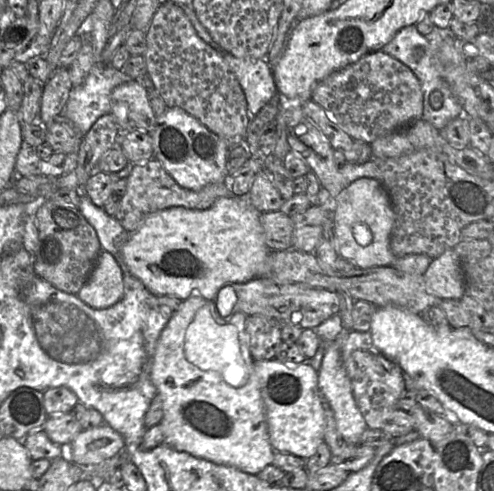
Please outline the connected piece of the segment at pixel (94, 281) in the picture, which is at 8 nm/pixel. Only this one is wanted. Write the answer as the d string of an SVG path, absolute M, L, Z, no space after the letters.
M108 252L99 254L97 264L77 297L95 309L105 309L121 300L124 294L122 270Z

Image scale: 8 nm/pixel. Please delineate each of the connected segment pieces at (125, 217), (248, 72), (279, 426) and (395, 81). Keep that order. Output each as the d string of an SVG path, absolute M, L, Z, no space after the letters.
M153 158L146 164L132 165L131 173L127 177L126 192L121 198L120 208L114 217L128 234L132 234L157 211L171 207L205 210L210 208L218 198L232 195L229 177L225 182L207 184L200 190L190 190L178 185L166 172L161 162Z
M181 7L192 23L197 35L228 63L247 100L250 119L276 95L277 88L272 69L266 59L238 58L217 44L198 20L193 7Z
M272 360L254 362L274 451L293 454L304 460L311 458L324 442L325 413L318 386L318 373L308 364L287 365Z
M381 50L319 81L311 97L346 134L368 144L380 136L410 125L423 115L420 82L410 68Z

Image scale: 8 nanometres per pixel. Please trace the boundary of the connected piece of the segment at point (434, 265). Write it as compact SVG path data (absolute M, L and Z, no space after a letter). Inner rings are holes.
M454 248L432 260L424 274L424 283L427 292L439 299L460 300L465 295L463 270Z

